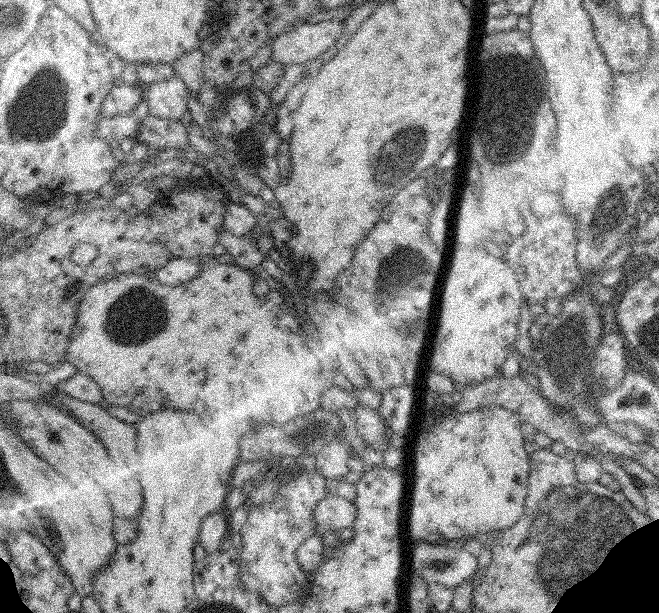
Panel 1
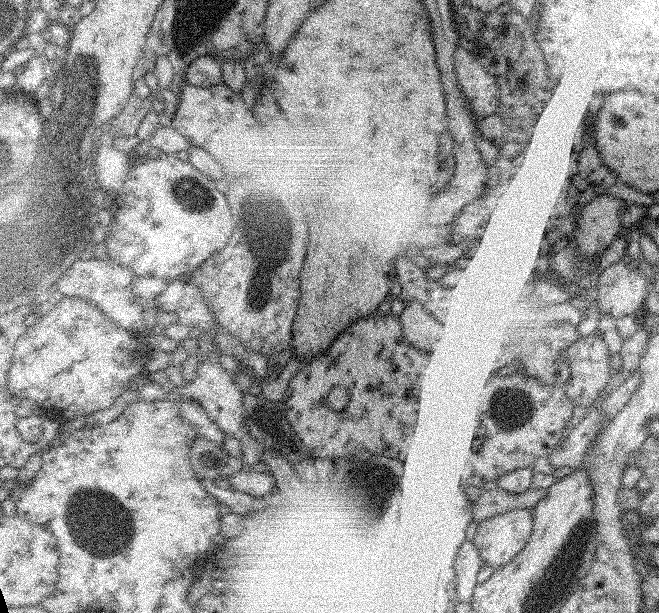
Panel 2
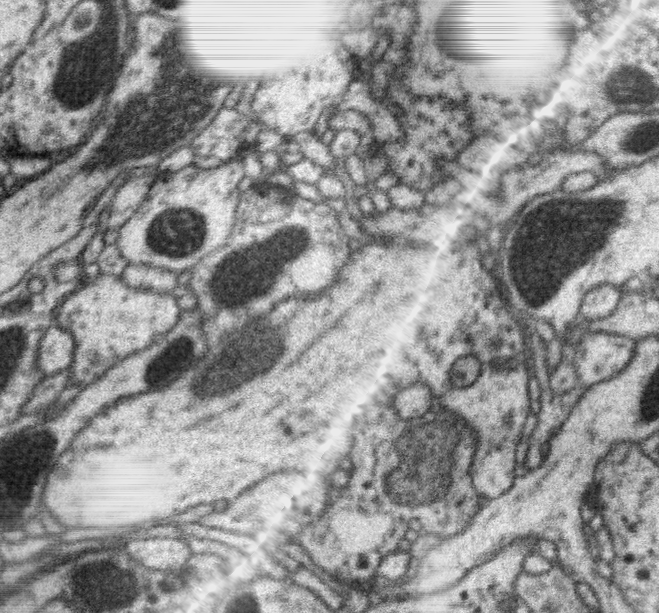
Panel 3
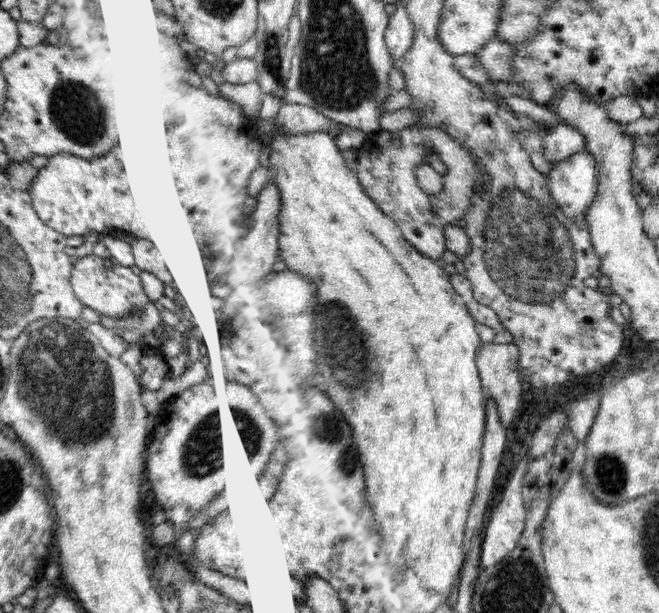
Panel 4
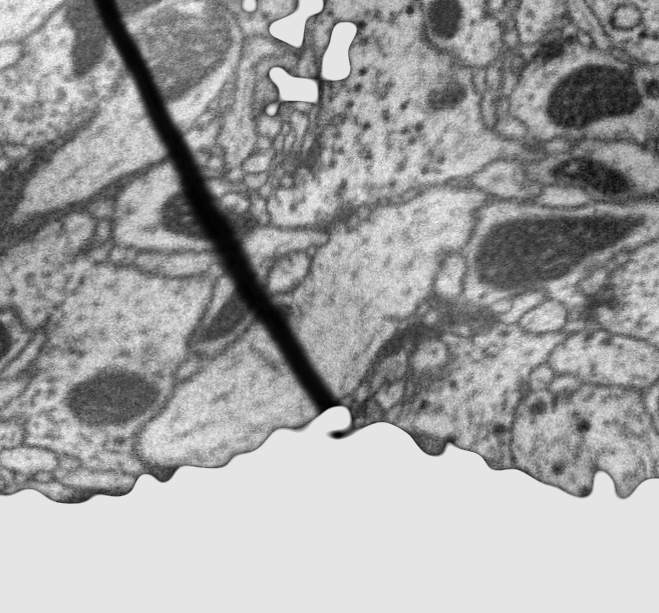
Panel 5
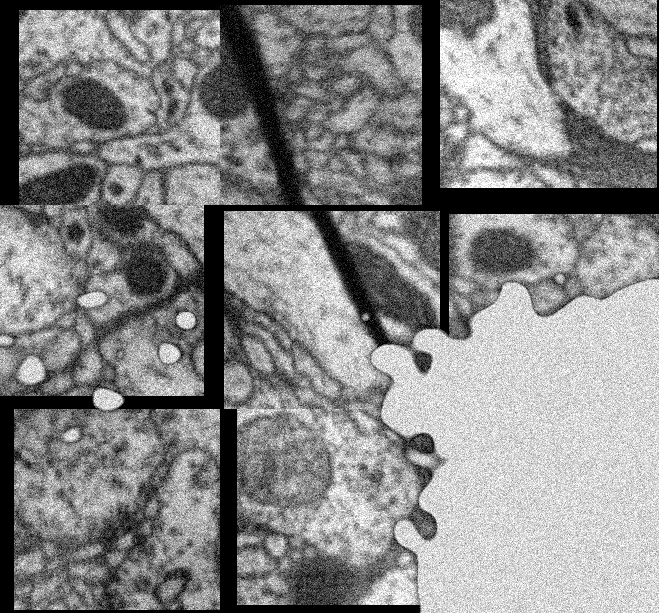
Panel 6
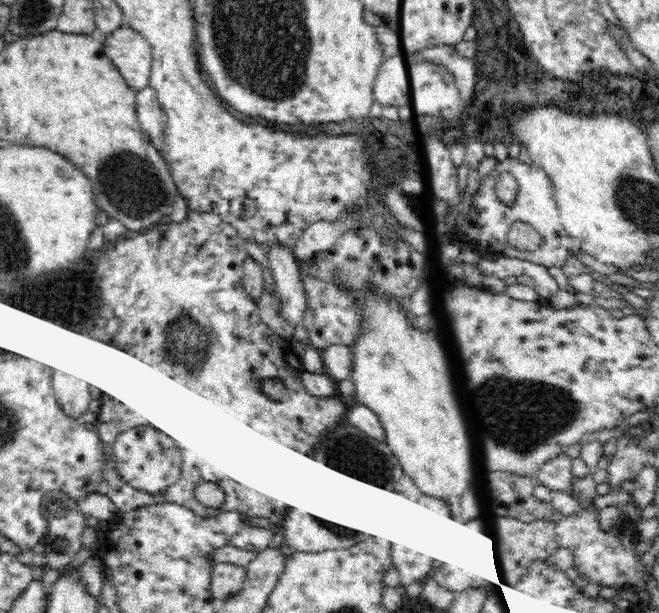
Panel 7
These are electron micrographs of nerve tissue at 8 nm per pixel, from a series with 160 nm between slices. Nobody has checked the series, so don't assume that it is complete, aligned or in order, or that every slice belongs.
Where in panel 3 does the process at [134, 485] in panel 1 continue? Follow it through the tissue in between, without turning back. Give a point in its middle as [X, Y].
[601, 303]

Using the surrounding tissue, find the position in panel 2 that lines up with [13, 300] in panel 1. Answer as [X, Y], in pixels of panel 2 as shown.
[609, 439]

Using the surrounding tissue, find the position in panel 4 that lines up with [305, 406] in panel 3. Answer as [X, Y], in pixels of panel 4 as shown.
[429, 328]

